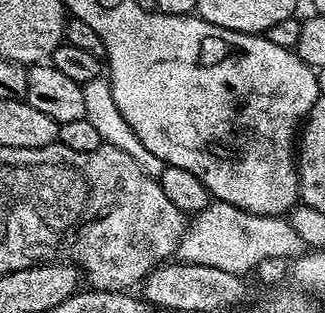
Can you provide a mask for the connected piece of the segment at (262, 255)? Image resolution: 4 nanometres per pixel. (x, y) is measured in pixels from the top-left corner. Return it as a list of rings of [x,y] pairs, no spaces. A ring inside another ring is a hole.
[[[214,201],[189,222],[186,236],[176,250],[176,257],[187,265],[216,267],[220,271],[246,275],[249,269],[250,272],[257,270],[264,259],[294,259],[303,249],[303,241],[293,230],[289,220],[262,217],[259,213],[249,213],[237,209],[235,205]]]

